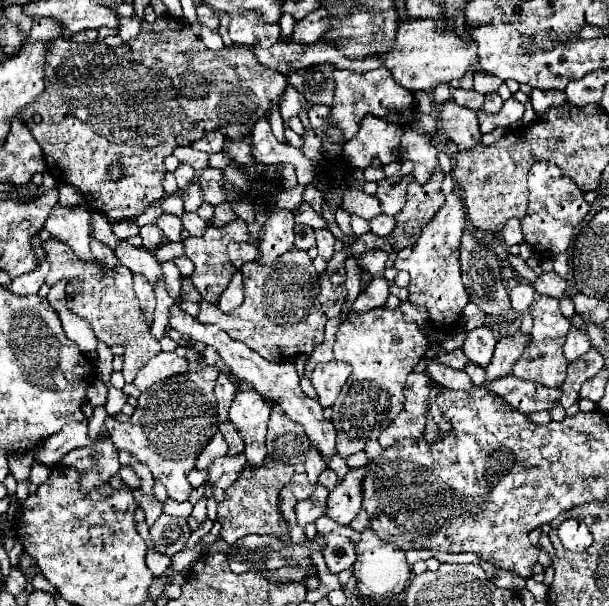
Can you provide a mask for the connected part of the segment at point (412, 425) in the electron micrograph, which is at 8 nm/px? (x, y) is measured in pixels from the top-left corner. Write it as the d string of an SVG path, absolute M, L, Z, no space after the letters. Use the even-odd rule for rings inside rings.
M409 374L405 384L405 406L399 416L381 432L379 444L383 448L393 446L399 438L419 438L425 434L425 400L429 396L429 378L425 374Z

